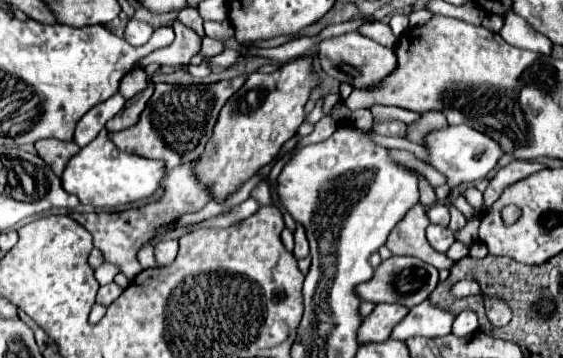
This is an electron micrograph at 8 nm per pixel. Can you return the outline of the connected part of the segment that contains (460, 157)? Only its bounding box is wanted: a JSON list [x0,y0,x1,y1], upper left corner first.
[422,125,502,187]

